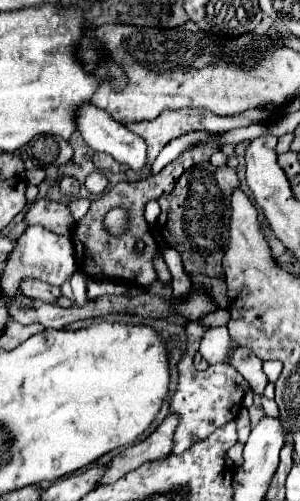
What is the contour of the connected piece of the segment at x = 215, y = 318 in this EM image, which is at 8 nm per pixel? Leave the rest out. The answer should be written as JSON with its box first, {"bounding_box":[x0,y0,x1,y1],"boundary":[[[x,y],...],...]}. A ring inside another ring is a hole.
{"bounding_box":[199,309,230,327],"boundary":[[[229,309],[217,310],[209,313],[199,320],[202,325],[207,327],[217,327],[227,325],[230,320]]]}

